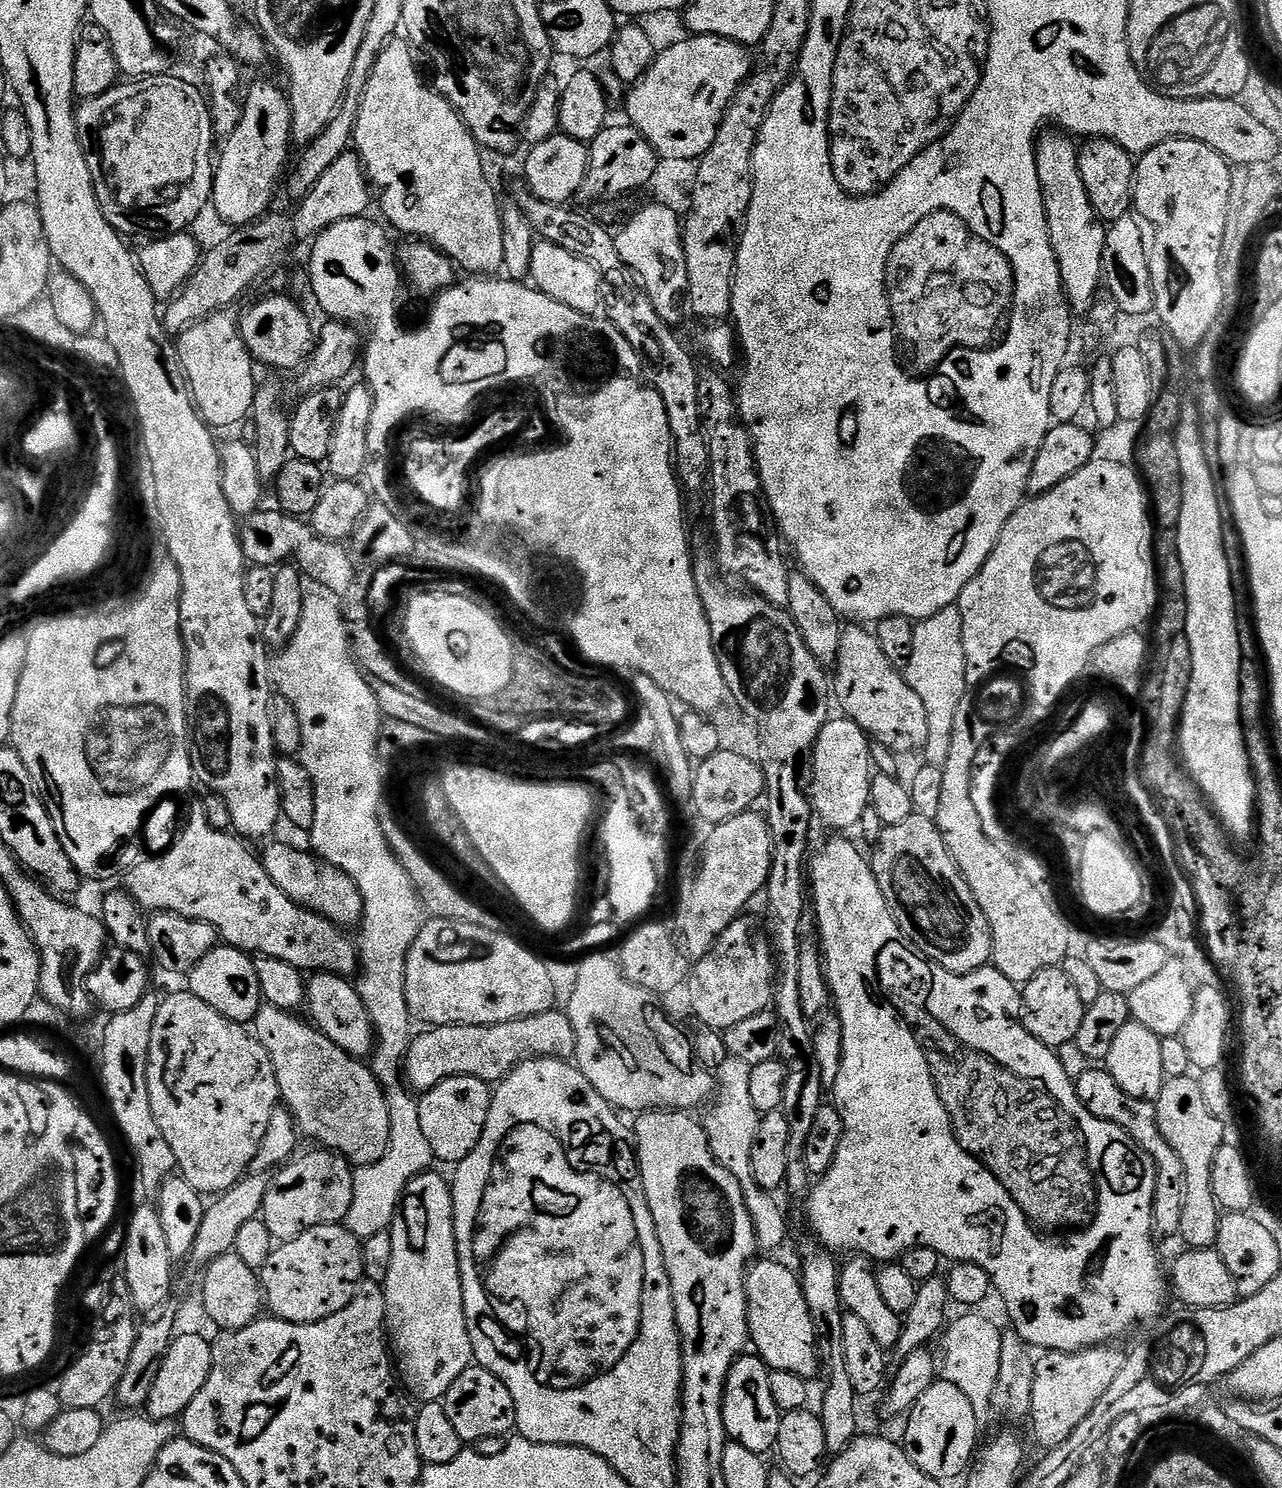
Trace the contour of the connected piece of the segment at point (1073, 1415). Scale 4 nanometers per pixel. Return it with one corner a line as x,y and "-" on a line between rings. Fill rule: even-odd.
1116,1346
1086,1348
1082,1352
1044,1352
1034,1370
1034,1402
1032,1403
1032,1432
1044,1450
1066,1442
1075,1427
1085,1421
1102,1394
1122,1370
1125,1353

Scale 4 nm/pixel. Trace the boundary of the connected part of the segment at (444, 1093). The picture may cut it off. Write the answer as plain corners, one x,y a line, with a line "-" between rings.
455,1076
423,1093
418,1103
418,1118
422,1118
422,1131
426,1133
426,1142
430,1142
433,1157
455,1166
478,1146
492,1105
492,1092
489,1085
478,1078

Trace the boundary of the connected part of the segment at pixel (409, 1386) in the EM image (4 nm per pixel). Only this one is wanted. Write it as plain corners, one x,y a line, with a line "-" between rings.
436,1170
423,1172
421,1176
416,1176
408,1184
408,1190
401,1200
396,1217
392,1220
390,1229
392,1233
392,1241
394,1242
394,1259
390,1262
390,1274
386,1274
386,1282
382,1285
384,1289
384,1297
386,1298
386,1336
390,1341
390,1352
394,1357
395,1367
398,1369
399,1379
402,1381
403,1387
417,1401
420,1402
440,1402
443,1401
445,1394
450,1390
450,1386
454,1386
454,1382
458,1382
458,1378
473,1363
472,1343
470,1342
470,1334
466,1326
466,1318
464,1317
464,1299
462,1298
462,1282
460,1281
460,1255
456,1249
456,1235
454,1234
454,1218
452,1217
452,1185
447,1179
436,1173

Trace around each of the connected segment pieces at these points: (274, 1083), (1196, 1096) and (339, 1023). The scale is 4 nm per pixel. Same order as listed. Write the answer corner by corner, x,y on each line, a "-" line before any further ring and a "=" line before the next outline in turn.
181,990
173,996
164,996
160,1002
160,1009
154,1018
154,1034
150,1034
150,1054
148,1055
148,1089
150,1090
150,1110
154,1110
154,1119
158,1121
158,1127
162,1129
162,1135
166,1142
170,1142
170,1150
174,1150
176,1167
179,1175
194,1186
201,1194
219,1194
233,1188
238,1181
243,1180
246,1173
252,1167
254,1154
258,1154
258,1146
262,1146
262,1138
266,1138
266,1126
270,1126
270,1114
281,1103
278,1078
274,1074
274,1062
272,1056
261,1046
259,1040
245,1025
236,1024
230,1018
218,1014
214,1006
206,1006
202,998
198,998
193,992
=
1195,1075
1173,1076
1165,1079
1162,1094
1154,1101
1157,1112
1157,1126
1166,1138
1166,1142
1182,1158
1182,1170
1186,1170
1186,1194
1182,1206
1182,1226
1179,1239
1185,1240
1189,1249
1210,1248
1218,1238
1218,1226
1222,1209
1214,1198
1214,1154
1226,1142
1225,1125
1210,1114
1210,1106
1206,1106
1206,1097
1202,1094
1202,1086
=
330,972
315,973
306,984
306,1012
311,1023
330,1038
334,1046
357,1058
371,1057
374,1051
372,1019
351,979
333,976

